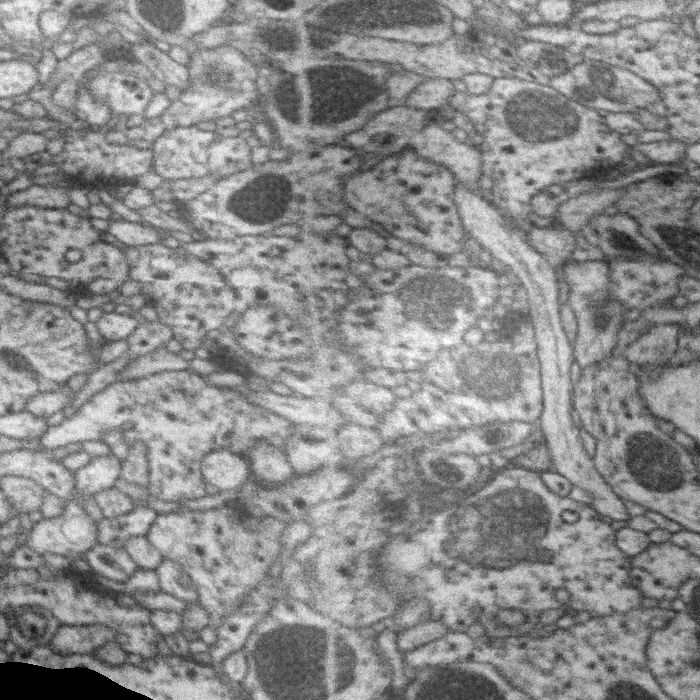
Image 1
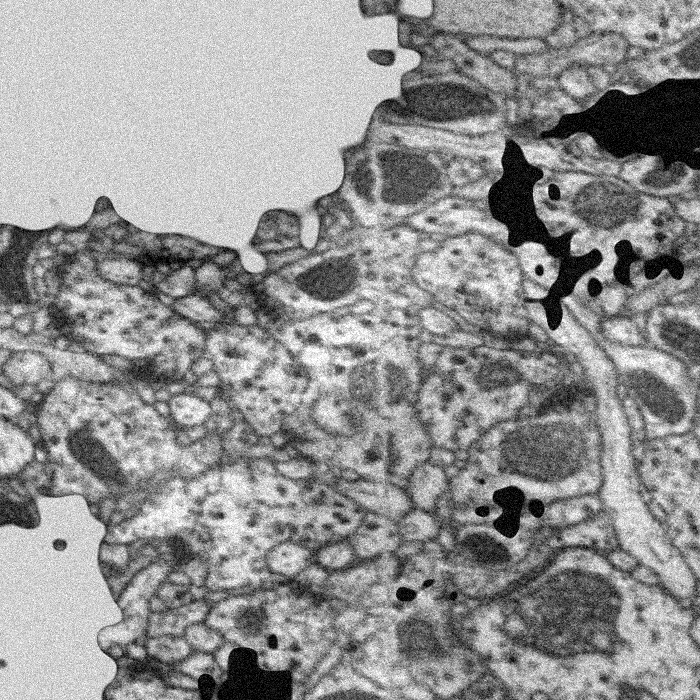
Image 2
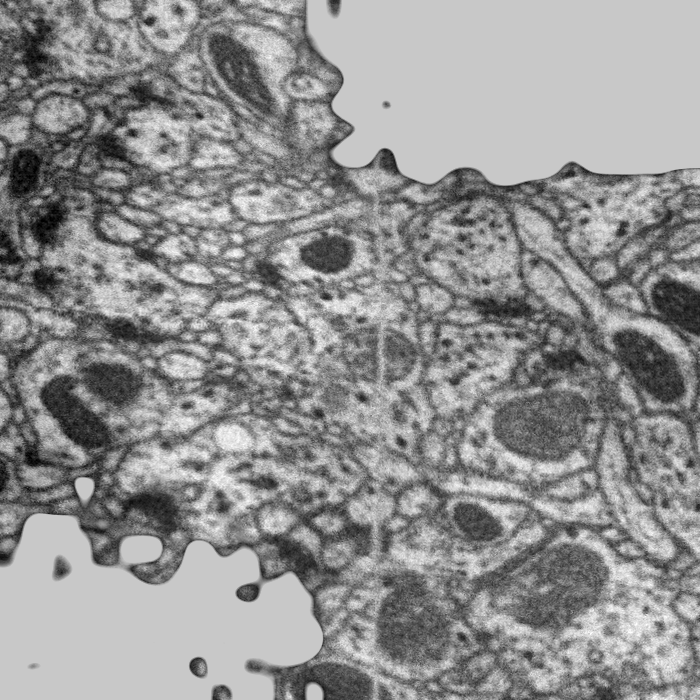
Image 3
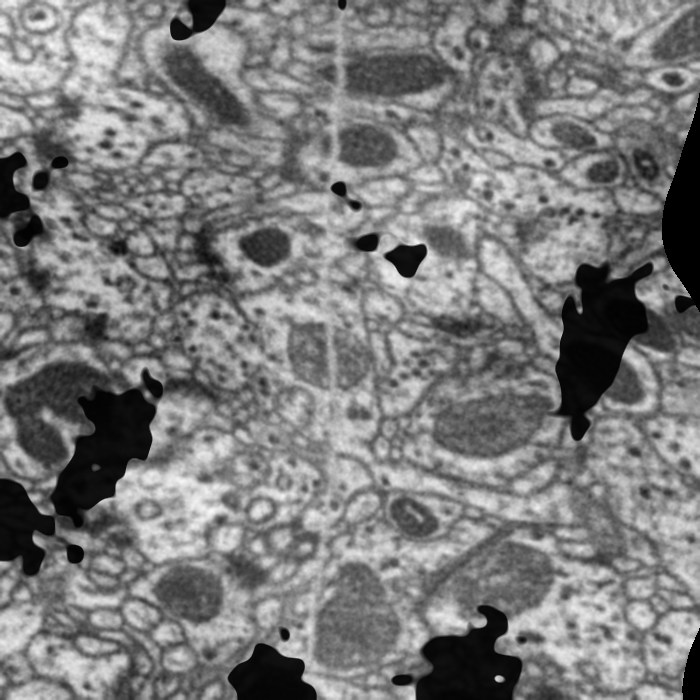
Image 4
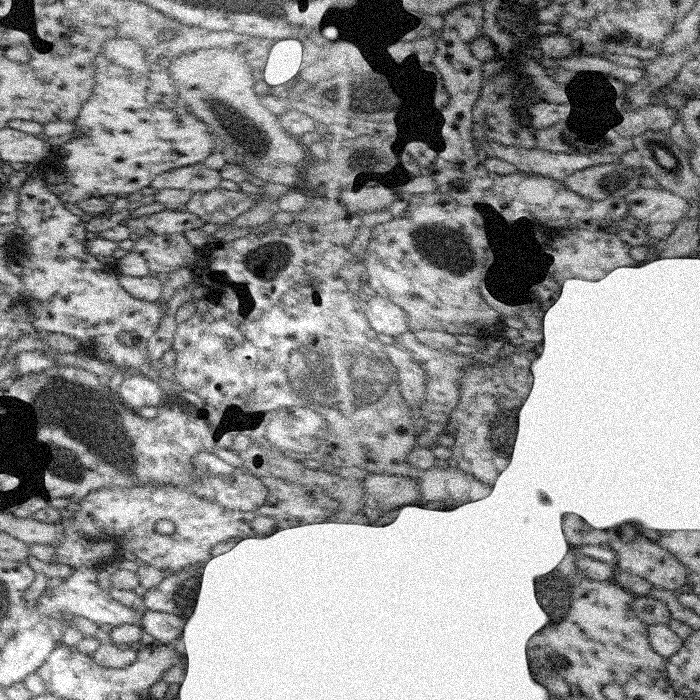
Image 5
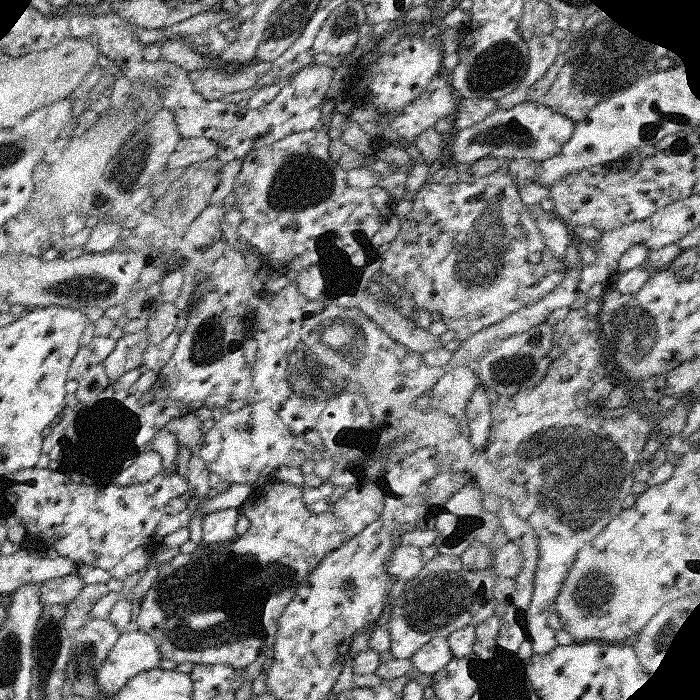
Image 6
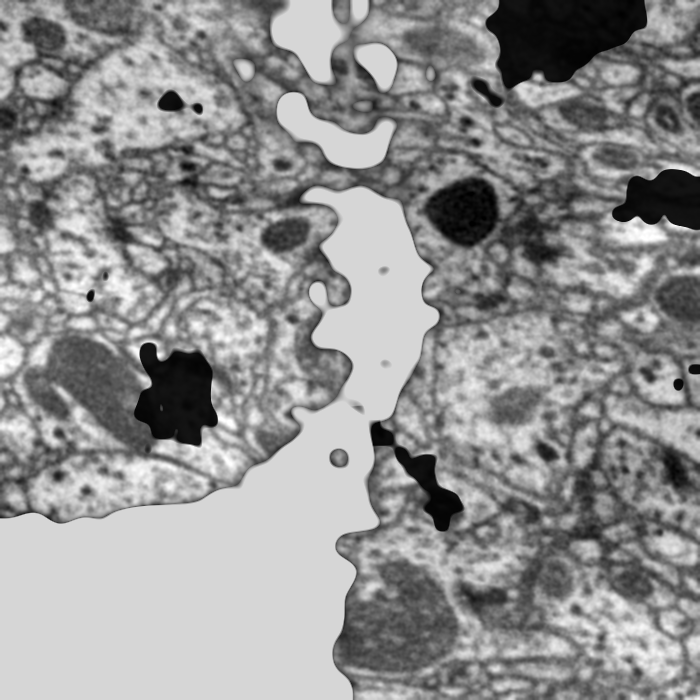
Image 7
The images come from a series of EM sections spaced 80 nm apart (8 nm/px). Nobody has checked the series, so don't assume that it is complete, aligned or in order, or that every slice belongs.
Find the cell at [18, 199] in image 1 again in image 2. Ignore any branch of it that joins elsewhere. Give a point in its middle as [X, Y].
[114, 268]

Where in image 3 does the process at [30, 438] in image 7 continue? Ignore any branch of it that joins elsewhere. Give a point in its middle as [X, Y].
[11, 445]

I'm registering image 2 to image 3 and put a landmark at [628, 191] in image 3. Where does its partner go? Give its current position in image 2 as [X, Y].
[633, 228]

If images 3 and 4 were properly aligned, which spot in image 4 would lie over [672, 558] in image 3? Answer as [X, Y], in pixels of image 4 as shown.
[626, 558]

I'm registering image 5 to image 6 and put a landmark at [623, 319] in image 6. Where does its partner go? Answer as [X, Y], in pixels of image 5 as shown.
[549, 584]

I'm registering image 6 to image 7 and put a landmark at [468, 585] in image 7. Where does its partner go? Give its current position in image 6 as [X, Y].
[588, 398]

